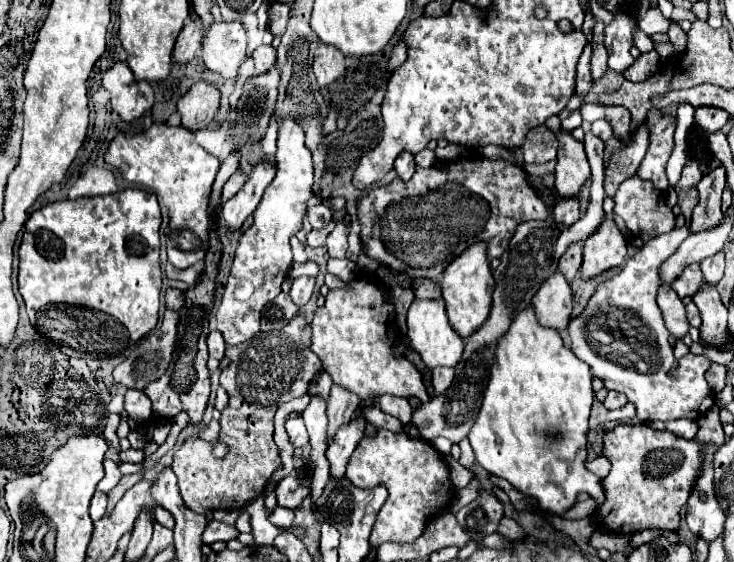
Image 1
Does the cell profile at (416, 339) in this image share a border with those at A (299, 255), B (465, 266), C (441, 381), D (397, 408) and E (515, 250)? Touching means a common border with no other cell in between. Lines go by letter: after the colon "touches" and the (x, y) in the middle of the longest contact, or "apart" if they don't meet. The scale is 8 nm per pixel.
A: apart
B: touches (449, 321)
C: touches (443, 365)
D: apart
E: touches (461, 355)

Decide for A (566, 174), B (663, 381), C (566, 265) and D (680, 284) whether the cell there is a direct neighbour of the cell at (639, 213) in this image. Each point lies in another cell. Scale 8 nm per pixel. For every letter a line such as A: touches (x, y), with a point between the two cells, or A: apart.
A: apart
B: touches (659, 235)
C: apart
D: apart

